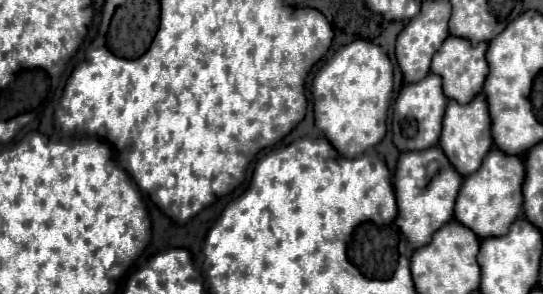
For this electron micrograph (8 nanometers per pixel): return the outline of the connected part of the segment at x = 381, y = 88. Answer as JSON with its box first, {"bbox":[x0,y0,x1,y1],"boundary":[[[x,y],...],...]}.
{"bbox":[314,41,394,159],"boundary":[[[354,41],[340,47],[314,75],[314,125],[346,159],[354,159],[382,141],[386,133],[386,113],[392,99],[392,75],[394,71],[388,55],[368,41]]]}

